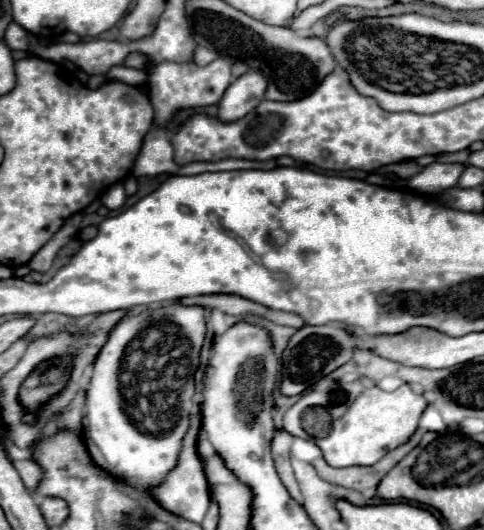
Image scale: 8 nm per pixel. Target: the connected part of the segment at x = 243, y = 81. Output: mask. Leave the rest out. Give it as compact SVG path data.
M248 72L234 80L218 102L218 120L234 122L252 112L266 92L266 78L258 72Z

